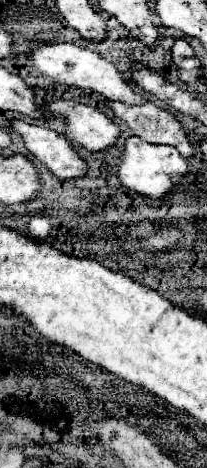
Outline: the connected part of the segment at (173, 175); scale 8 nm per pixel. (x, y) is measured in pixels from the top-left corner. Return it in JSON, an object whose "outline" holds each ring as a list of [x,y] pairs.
{"outline":[[[131,135],[131,137],[127,137],[127,141],[121,149],[121,155],[119,155],[117,179],[129,191],[137,191],[137,193],[149,195],[153,199],[161,199],[165,193],[169,193],[173,189],[173,185],[183,181],[183,175],[187,171],[189,171],[189,165],[175,147],[171,147],[171,145],[153,145],[153,143],[147,143],[143,139]]]}

